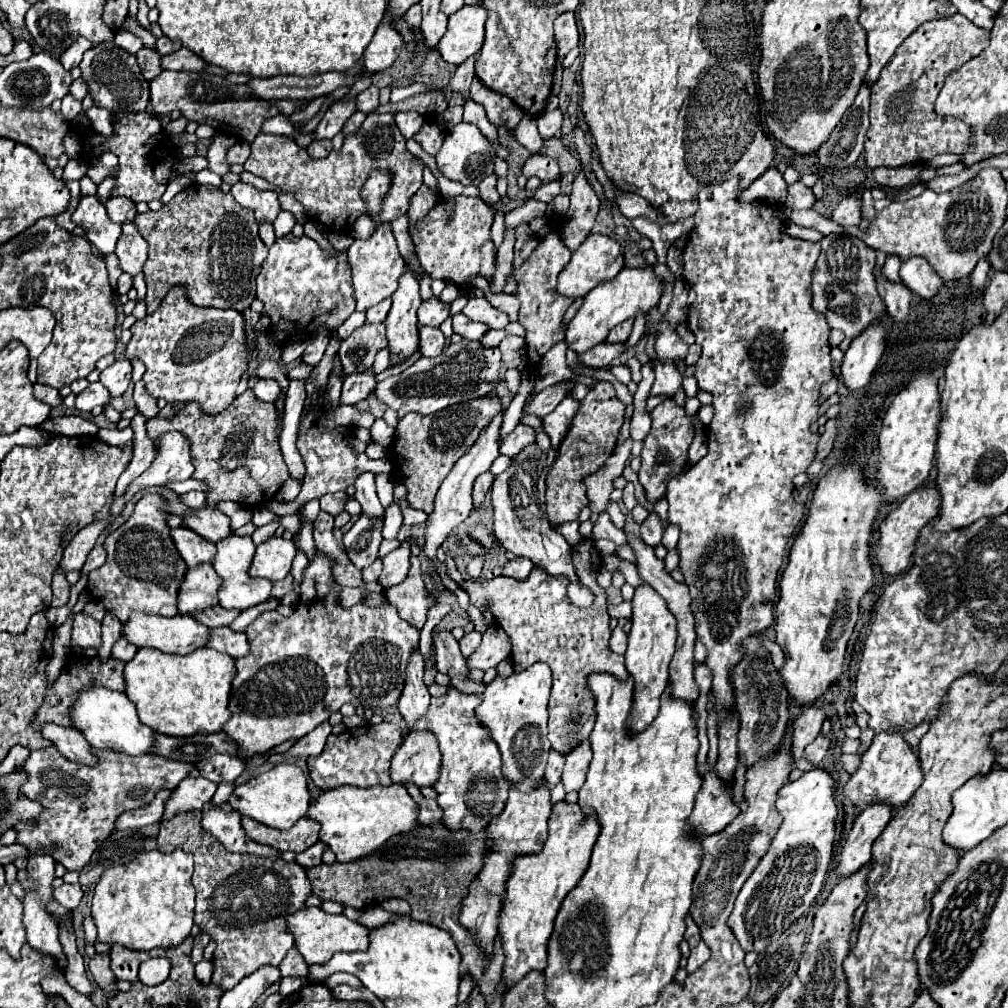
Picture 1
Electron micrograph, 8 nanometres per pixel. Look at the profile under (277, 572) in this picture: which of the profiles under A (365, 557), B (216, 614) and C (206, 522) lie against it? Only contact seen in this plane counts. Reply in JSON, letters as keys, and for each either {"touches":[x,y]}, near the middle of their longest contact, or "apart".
{"A":"apart","B":"apart","C":"apart"}

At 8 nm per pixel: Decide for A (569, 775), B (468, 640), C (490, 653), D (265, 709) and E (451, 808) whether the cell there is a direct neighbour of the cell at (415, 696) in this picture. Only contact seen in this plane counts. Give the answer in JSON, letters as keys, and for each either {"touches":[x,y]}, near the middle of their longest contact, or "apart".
{"A":"apart","B":"apart","C":"apart","D":{"touches":[405,674]},"E":{"touches":[423,715]}}

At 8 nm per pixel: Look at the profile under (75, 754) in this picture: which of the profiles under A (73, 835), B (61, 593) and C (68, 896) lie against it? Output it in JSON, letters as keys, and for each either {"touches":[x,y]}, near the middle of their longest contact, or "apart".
{"A":{"touches":[72,760]},"B":"apart","C":"apart"}

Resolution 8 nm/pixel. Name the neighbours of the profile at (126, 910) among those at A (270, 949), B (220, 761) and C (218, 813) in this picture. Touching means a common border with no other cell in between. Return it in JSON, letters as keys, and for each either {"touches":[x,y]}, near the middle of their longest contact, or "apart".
{"A":{"touches":[191,875]},"B":"apart","C":"apart"}

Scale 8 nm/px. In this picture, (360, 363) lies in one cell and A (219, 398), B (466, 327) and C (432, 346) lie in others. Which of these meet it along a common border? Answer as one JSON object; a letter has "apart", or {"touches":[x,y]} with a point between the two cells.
{"A":"apart","B":"apart","C":"apart"}

